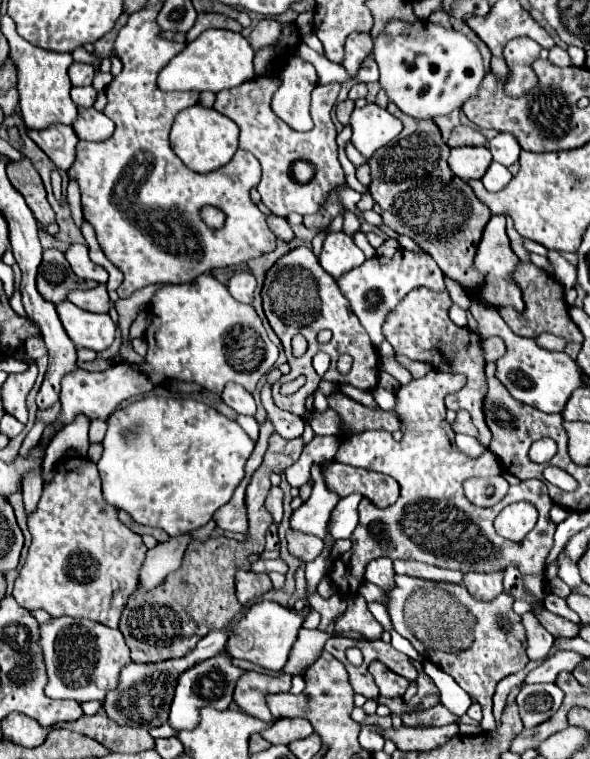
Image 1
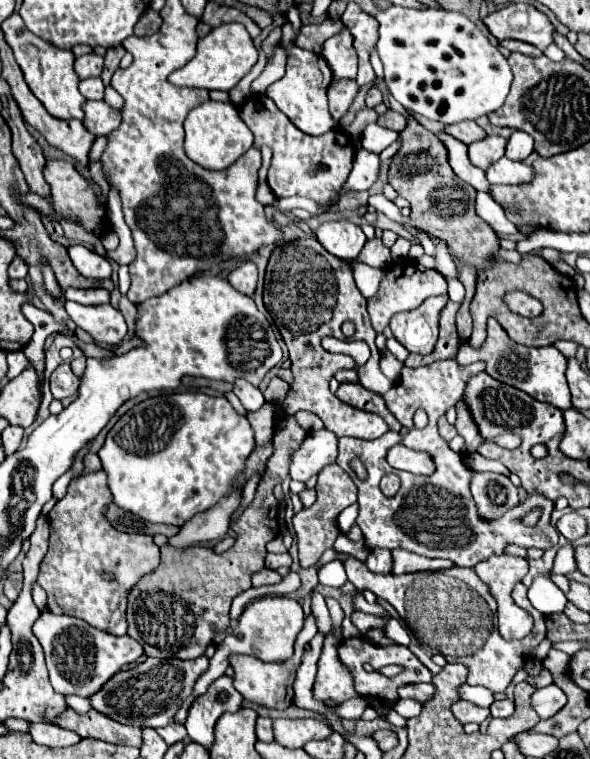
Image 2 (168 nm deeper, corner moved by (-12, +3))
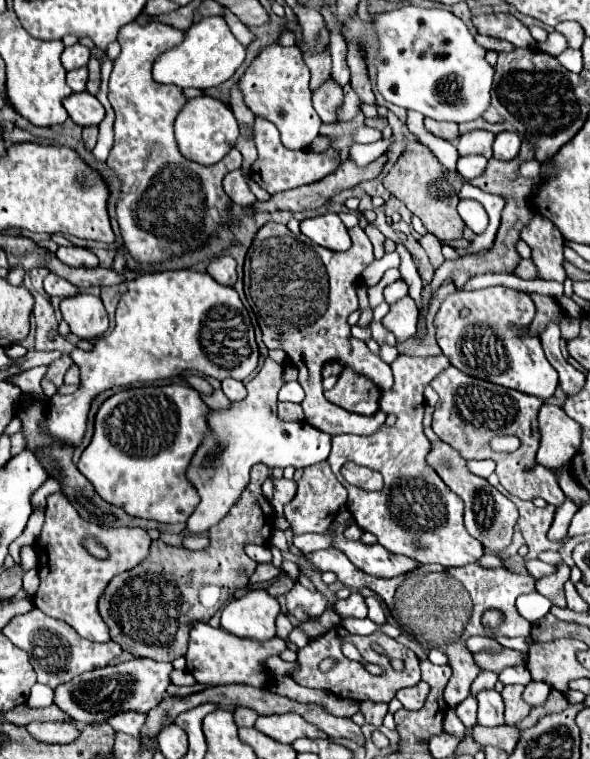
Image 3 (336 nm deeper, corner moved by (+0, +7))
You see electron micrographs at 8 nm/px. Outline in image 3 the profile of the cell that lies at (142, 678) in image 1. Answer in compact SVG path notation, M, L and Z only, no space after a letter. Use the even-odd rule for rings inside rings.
M138 657L118 665L106 665L102 669L82 673L64 685L58 685L54 689L56 693L54 703L72 719L92 725L104 723L122 711L148 713L166 697L166 687L170 685L172 671L174 671L172 663L162 663L146 657Z

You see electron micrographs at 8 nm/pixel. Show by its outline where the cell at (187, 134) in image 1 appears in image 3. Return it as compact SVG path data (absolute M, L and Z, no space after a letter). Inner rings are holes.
M194 97L178 113L174 123L174 133L176 133L176 143L180 147L180 153L186 159L196 161L200 165L214 165L236 145L240 127L232 111L222 101L214 97Z

